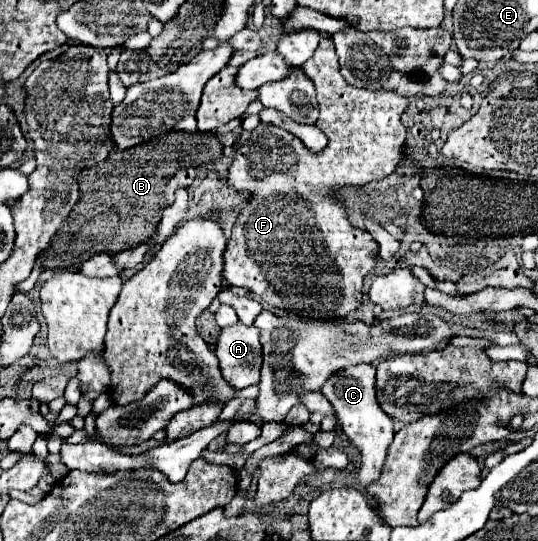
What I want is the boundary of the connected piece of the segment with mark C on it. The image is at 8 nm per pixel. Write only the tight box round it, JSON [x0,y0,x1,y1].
[322,365,394,487]

